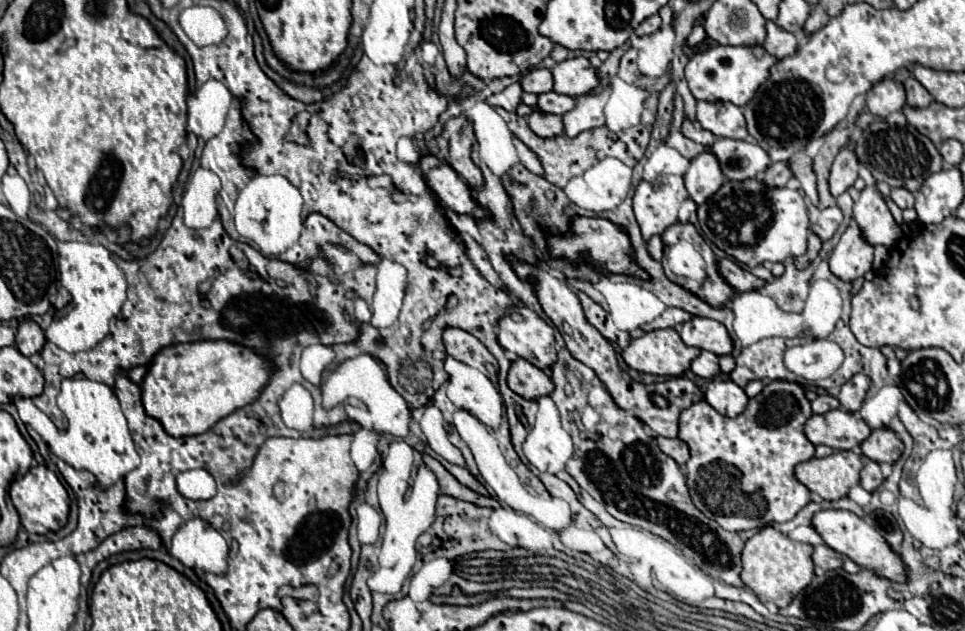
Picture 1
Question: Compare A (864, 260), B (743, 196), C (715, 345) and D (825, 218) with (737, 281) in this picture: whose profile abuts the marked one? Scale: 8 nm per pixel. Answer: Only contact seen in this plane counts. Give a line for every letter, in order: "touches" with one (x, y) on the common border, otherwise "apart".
A: apart
B: touches (738, 262)
C: apart
D: apart

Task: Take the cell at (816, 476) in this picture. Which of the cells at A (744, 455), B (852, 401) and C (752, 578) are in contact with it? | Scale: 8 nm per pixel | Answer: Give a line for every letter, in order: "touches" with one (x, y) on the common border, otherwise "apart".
A: touches (800, 481)
B: apart
C: apart

